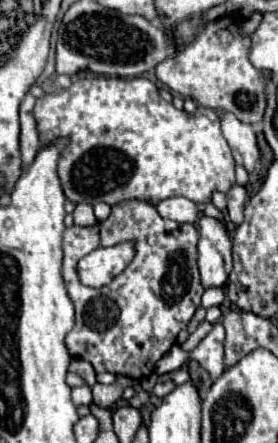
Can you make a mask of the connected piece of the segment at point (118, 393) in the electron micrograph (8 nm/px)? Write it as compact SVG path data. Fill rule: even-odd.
M122 377L120 381L116 381L116 383L112 383L112 385L100 385L100 383L96 383L96 385L92 387L96 405L104 405L104 409L110 409L110 407L122 397L124 387L128 387L128 385L132 385L132 383L136 383L136 381L134 381L134 379L128 379L128 377Z

